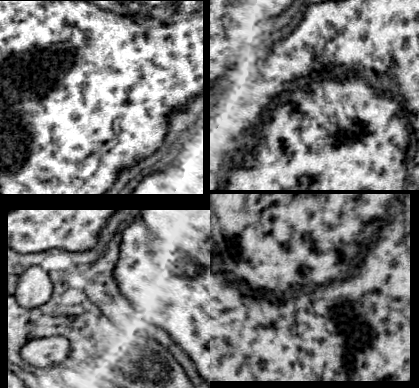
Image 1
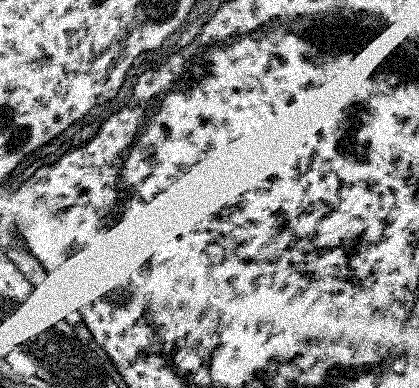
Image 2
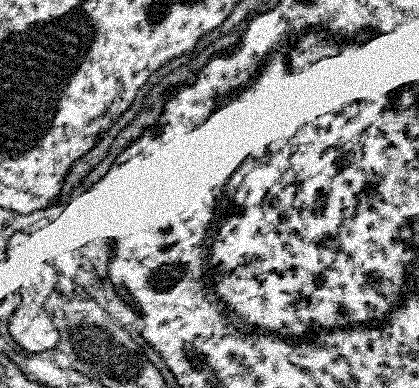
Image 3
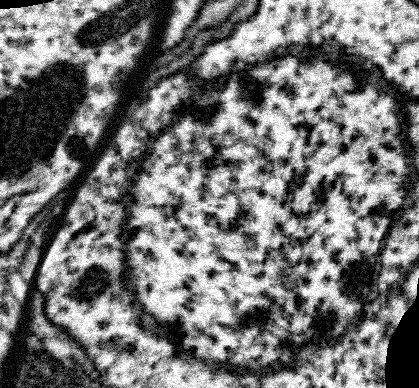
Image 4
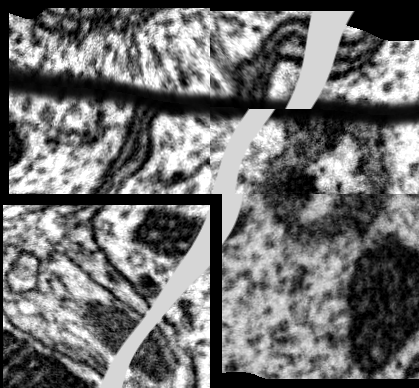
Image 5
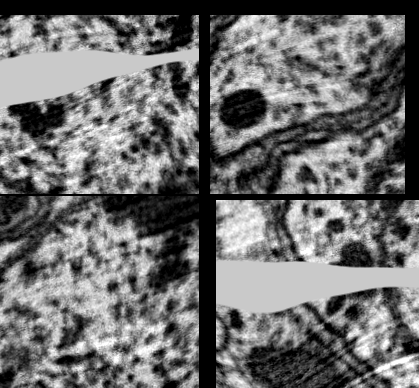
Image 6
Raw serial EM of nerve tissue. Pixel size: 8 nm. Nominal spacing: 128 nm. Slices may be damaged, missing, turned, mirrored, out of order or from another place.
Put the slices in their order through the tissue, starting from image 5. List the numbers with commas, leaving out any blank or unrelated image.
5, 1, 3, 4, 2, 6

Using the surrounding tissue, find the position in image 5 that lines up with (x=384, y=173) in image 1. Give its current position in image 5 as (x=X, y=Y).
(x=378, y=155)

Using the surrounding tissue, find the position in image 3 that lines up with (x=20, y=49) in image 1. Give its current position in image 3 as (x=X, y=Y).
(x=23, y=35)

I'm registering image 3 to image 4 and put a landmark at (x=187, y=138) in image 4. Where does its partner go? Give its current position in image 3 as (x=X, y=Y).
(x=230, y=93)

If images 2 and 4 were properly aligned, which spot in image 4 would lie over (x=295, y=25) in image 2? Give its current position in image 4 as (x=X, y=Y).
(x=285, y=37)

